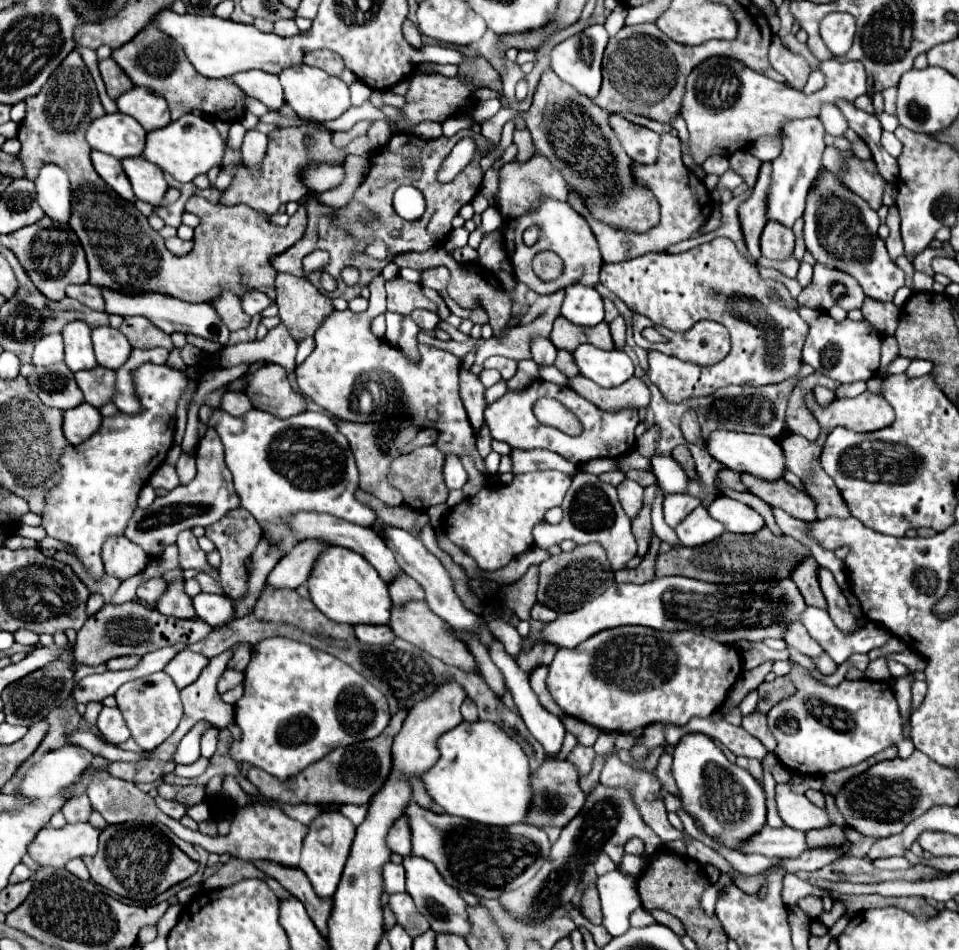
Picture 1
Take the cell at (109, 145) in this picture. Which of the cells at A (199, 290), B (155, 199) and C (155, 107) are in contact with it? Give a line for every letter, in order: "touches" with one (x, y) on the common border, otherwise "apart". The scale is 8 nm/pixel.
A: touches (87, 130)
B: touches (131, 156)
C: touches (135, 119)

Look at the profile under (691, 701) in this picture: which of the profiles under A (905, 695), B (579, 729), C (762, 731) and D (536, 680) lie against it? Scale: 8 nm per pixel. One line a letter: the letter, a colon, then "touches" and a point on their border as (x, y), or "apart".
A: apart
B: touches (583, 721)
C: apart
D: touches (551, 694)

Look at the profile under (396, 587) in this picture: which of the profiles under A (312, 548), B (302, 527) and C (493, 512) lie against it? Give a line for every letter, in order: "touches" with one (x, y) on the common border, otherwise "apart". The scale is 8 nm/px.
A: apart
B: touches (397, 578)
C: apart

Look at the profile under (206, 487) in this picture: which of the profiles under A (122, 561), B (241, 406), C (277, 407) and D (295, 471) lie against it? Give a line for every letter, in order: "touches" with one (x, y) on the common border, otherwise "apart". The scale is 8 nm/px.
A: touches (136, 544)
B: apart
C: apart
D: touches (226, 463)

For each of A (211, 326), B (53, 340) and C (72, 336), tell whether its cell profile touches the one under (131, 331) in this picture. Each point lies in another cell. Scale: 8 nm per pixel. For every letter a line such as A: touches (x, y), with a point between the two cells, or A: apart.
A: touches (149, 321)
B: apart
C: apart

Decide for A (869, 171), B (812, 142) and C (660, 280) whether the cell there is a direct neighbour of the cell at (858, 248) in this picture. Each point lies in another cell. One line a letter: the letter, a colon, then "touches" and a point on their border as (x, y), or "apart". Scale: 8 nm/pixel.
A: touches (856, 194)
B: touches (808, 192)
C: apart

